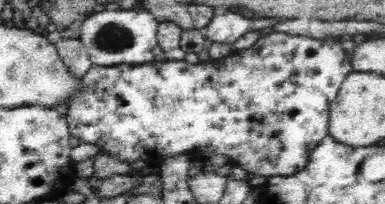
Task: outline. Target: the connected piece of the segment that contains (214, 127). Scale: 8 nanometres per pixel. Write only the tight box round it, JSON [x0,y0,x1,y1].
[66,26,352,177]

